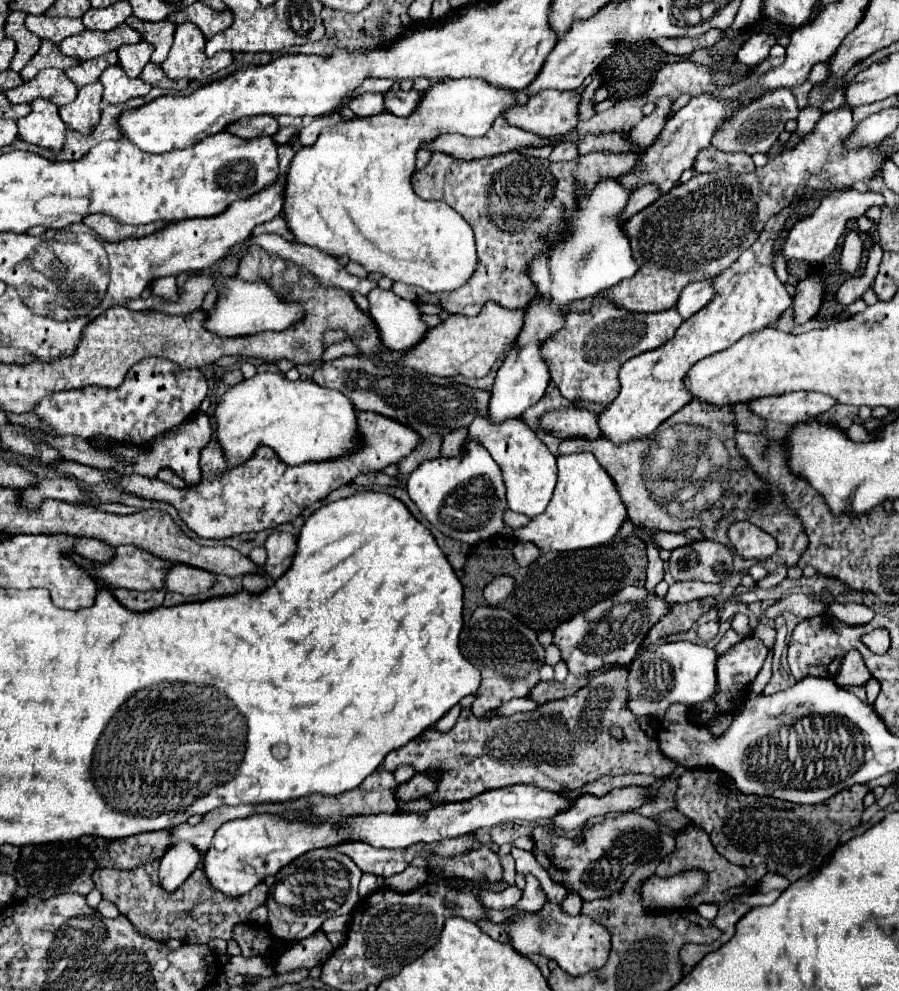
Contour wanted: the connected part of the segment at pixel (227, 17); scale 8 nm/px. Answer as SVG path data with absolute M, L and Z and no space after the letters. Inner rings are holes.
M197 1L197 3L189 5L185 11L173 13L169 19L171 19L173 23L191 21L191 23L195 23L195 25L203 31L203 35L209 39L209 37L213 37L215 33L225 31L225 29L233 23L233 13L231 13L229 9L225 9L225 11L213 11L213 9L207 7L205 3Z

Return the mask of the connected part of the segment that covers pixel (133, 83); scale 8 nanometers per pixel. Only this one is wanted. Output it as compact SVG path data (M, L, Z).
M113 65L107 67L105 73L101 75L101 83L105 87L103 91L103 101L117 105L117 103L125 103L127 99L139 97L139 95L147 95L151 91L151 85L141 81L141 79L131 79L123 73L121 65Z

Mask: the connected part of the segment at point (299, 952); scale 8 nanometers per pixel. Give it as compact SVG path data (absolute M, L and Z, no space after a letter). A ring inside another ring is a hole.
M319 929L311 937L283 949L273 963L273 969L275 969L277 975L289 973L289 971L295 971L295 969L303 969L303 967L311 969L315 965L323 965L327 961L327 957L331 957L333 951L335 949L329 943L325 931Z

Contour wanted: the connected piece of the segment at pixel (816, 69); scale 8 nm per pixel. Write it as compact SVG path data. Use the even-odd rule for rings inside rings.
M823 62L813 66L807 80L809 83L817 84L821 81L825 81L827 77L829 77L829 68L827 64Z

